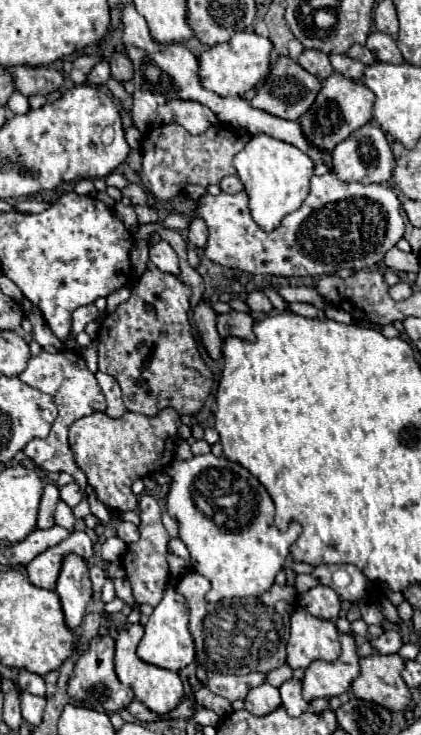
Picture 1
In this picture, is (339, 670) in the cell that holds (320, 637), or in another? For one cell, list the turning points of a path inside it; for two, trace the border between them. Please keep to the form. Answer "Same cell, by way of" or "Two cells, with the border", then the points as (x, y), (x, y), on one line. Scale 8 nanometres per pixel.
Two cells, with the border (305, 670), (308, 667), (310, 667), (310, 665), (314, 661), (317, 660), (327, 662), (337, 661), (341, 653), (341, 634)

